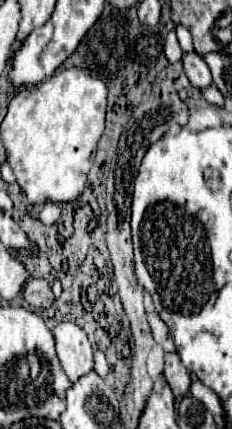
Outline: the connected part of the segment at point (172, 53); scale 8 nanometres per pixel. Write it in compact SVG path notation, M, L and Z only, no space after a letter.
M169 31L169 35L167 35L167 39L165 39L165 55L167 55L167 61L169 63L175 63L175 61L179 61L181 59L181 55L183 55L183 51L179 49L179 43L177 43L177 37L175 37L175 31Z

